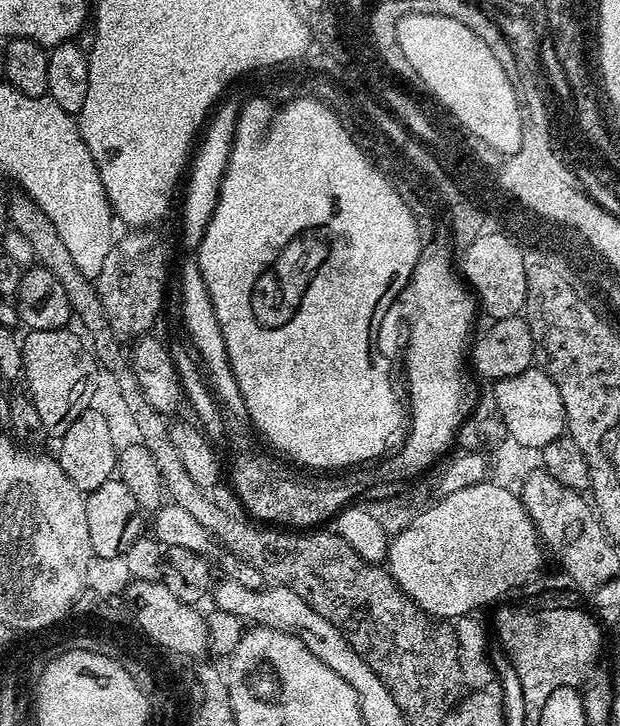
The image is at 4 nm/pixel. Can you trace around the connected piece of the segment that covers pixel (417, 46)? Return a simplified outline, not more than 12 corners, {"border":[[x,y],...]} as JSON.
{"border":[[403,16],[408,60],[472,131],[523,142],[509,69],[462,22]]}

